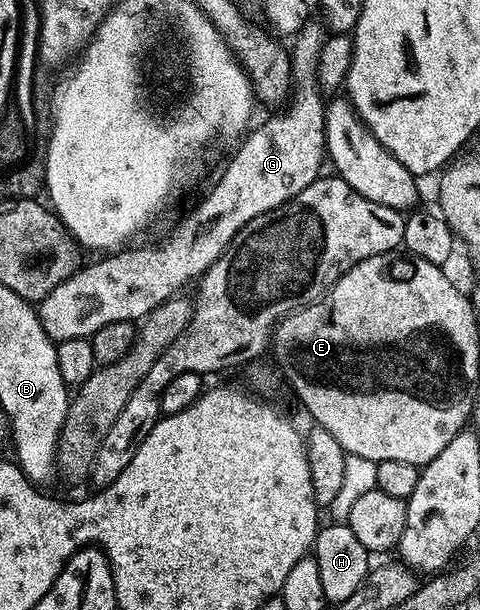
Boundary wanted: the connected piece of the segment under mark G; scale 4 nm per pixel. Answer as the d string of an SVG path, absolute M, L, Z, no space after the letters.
M309 21L308 23L302 25L302 29L296 32L295 35L291 36L290 39L290 54L292 60L290 61L290 69L292 70L292 89L290 92L290 98L287 100L286 106L283 109L285 111L280 111L277 115L272 115L269 117L265 123L257 122L255 126L251 128L239 140L236 152L232 155L232 160L224 167L224 172L220 175L220 180L213 185L208 191L208 196L169 233L168 239L164 239L161 243L156 243L153 247L132 247L129 246L127 249L117 250L115 253L105 254L97 263L92 263L87 267L87 265L81 266L73 275L69 277L66 281L62 281L62 285L58 285L54 288L49 295L44 299L39 300L38 303L38 314L40 320L42 321L42 329L46 329L46 333L52 338L56 343L61 343L67 339L86 339L92 335L98 333L104 325L108 325L111 322L126 322L126 321L139 321L144 318L144 316L149 315L152 310L154 310L158 305L162 305L167 301L167 299L179 296L180 291L183 289L187 283L195 284L197 280L204 276L204 274L210 269L210 265L214 265L214 261L218 261L218 257L225 249L230 245L230 241L234 241L236 234L242 229L242 225L246 225L254 217L259 215L264 215L268 211L273 211L278 209L286 201L290 201L298 193L302 193L302 189L306 189L306 185L310 185L316 179L321 178L322 170L320 171L320 166L326 163L326 140L324 138L324 109L326 106L325 96L322 94L321 86L319 83L319 58L322 54L322 49L324 41L326 38L326 27L323 22L315 23L315 21Z

